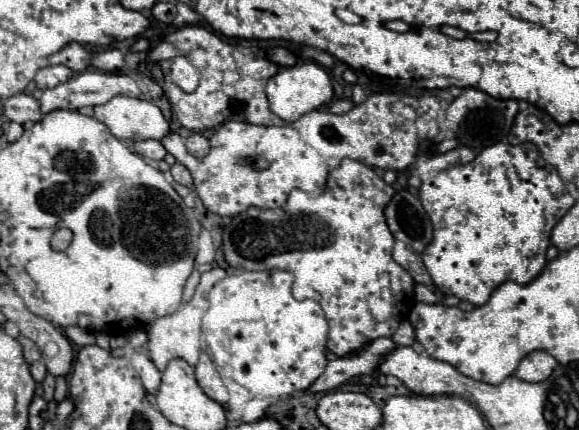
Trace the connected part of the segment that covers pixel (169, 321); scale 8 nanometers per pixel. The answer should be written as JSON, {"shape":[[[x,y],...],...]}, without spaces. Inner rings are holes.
{"shape":[[[215,267],[207,273],[203,273],[201,283],[197,285],[197,291],[189,303],[181,305],[173,315],[155,319],[149,325],[149,331],[147,331],[147,335],[149,335],[149,357],[159,371],[163,371],[171,359],[185,359],[191,367],[197,365],[199,355],[201,355],[201,319],[207,311],[207,293],[223,277],[225,277],[225,271],[221,267]]]}

